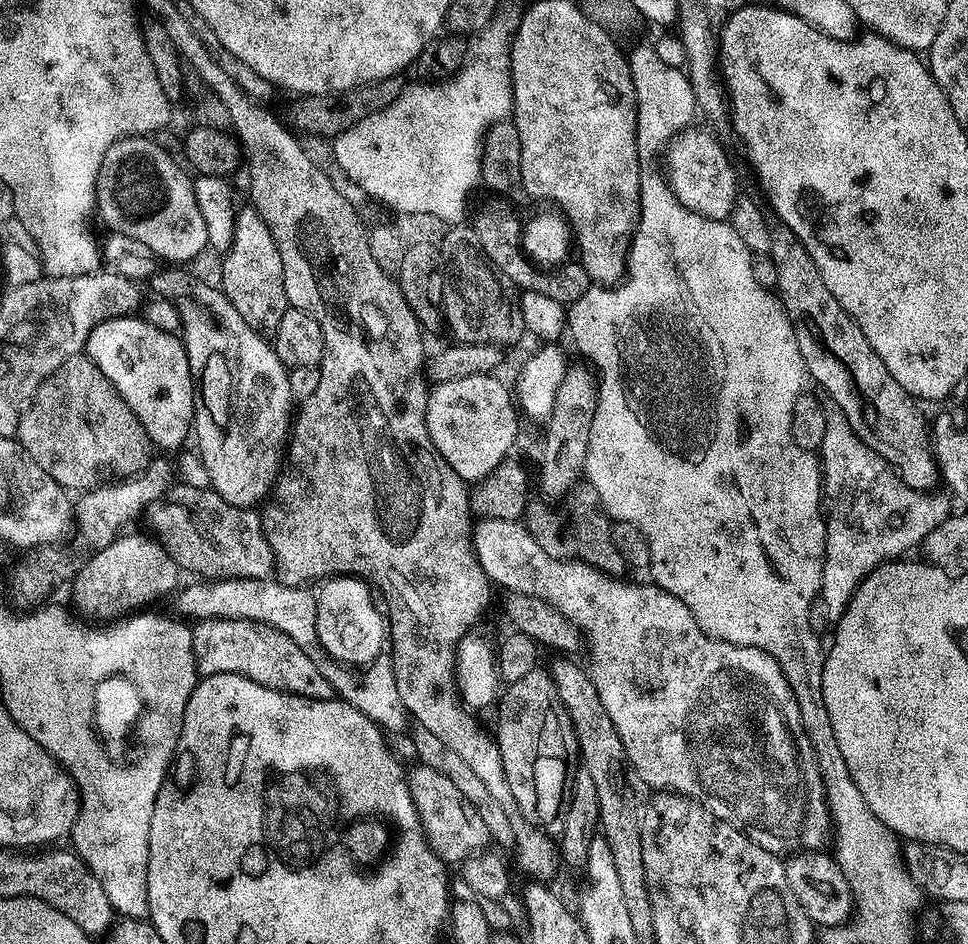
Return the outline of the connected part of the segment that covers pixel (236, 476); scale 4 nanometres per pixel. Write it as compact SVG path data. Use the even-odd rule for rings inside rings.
M168 266L165 268L168 269L159 269L155 275L151 277L148 281L148 287L154 291L152 293L155 295L171 301L171 303L176 306L176 309L179 310L184 349L187 351L187 360L190 362L191 370L196 377L198 389L198 401L194 417L194 436L198 438L198 445L196 445L196 448L206 464L206 470L209 471L211 480L210 486L214 492L231 505L238 506L239 508L255 507L256 503L261 499L262 502L273 491L286 458L287 443L290 439L292 417L294 414L294 396L290 390L288 378L289 369L287 369L278 358L271 343L261 333L246 324L246 321L243 320L240 313L236 311L236 308L232 306L232 302L228 300L219 287L215 285L212 287L204 281L194 276L190 276L182 270L176 269L179 267Z

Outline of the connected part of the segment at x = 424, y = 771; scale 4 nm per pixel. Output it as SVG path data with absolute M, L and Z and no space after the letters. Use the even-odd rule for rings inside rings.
M417 763L416 769L406 776L408 790L412 795L412 801L416 807L416 814L420 819L420 828L424 832L424 838L434 850L438 859L443 860L445 865L459 865L474 856L483 853L489 847L490 841L486 825L482 823L482 818L478 818L478 810L438 770L430 770L425 764Z

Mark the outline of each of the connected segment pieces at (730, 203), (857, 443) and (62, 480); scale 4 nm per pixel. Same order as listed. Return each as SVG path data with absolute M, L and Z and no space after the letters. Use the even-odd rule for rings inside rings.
M696 126L677 132L667 144L669 144L668 153L664 156L662 168L666 173L669 188L676 195L677 202L711 220L727 221L731 217L732 208L738 199L738 193L736 193L736 172L732 169L732 160L728 157L727 150L710 133L699 132Z
M824 400L826 410L826 438L818 459L822 465L822 511L826 526L826 550L824 551L824 569L820 583L819 599L824 600L828 616L832 622L839 622L842 614L848 609L856 587L882 564L895 562L912 547L923 545L924 540L950 514L950 508L942 497L932 492L919 492L906 482L880 457L870 446L866 446L854 434L846 414L833 400Z
M84 354L66 358L66 362L62 362L62 366L58 366L58 370L42 382L18 422L15 439L29 459L42 466L42 470L46 470L46 474L50 474L61 489L89 490L109 481L139 476L154 456L153 442L142 422L138 422L134 410L126 406L122 394L114 390L110 378L106 378L106 374L102 374L102 370L98 370L98 366L94 366L94 362Z

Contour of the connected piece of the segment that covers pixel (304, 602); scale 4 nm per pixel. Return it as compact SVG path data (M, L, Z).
M279 579L267 580L208 580L196 582L189 588L181 587L175 593L176 608L189 621L197 622L210 619L234 619L249 621L253 624L265 624L288 635L298 644L306 657L314 662L333 687L335 695L345 704L354 706L366 718L370 718L387 733L404 732L410 728L410 717L402 698L398 694L398 686L394 682L394 670L391 659L381 658L373 661L359 671L349 665L340 663L324 649L315 629L315 591L307 587L291 588L280 583Z

